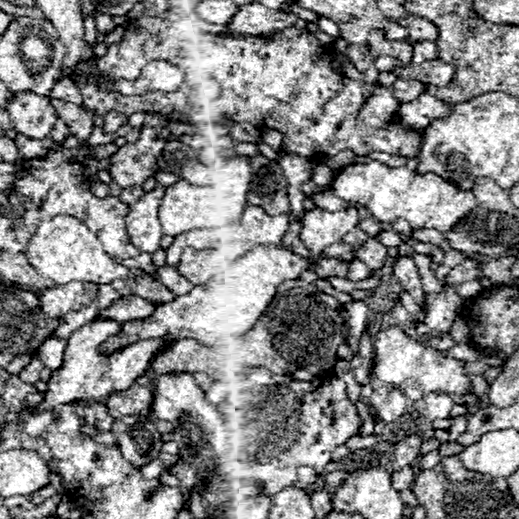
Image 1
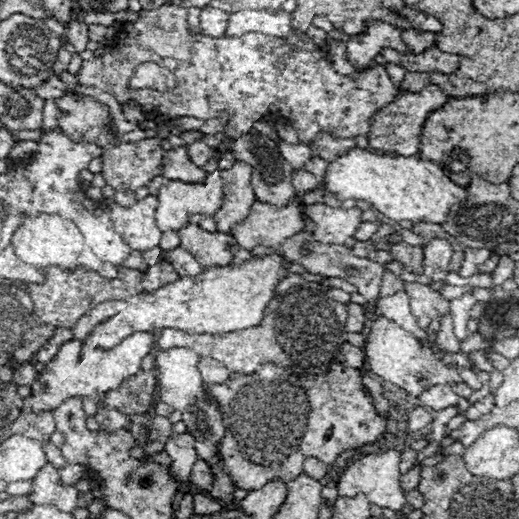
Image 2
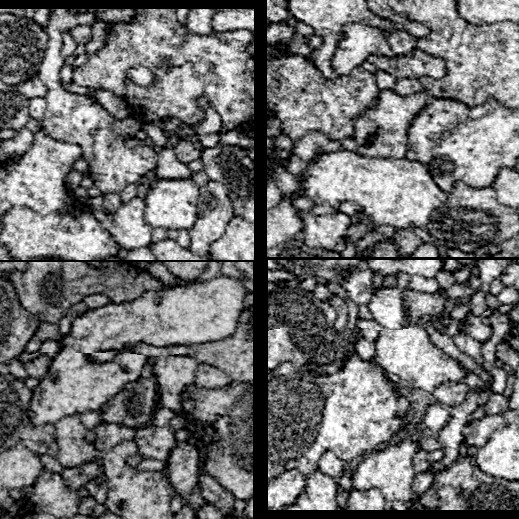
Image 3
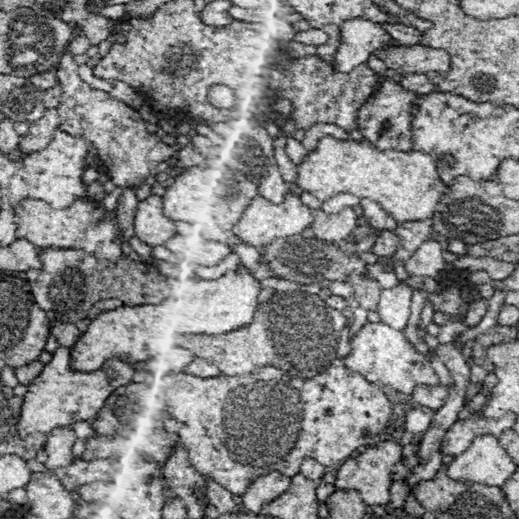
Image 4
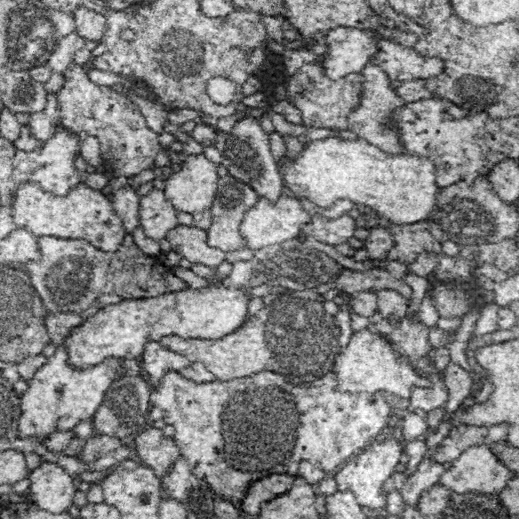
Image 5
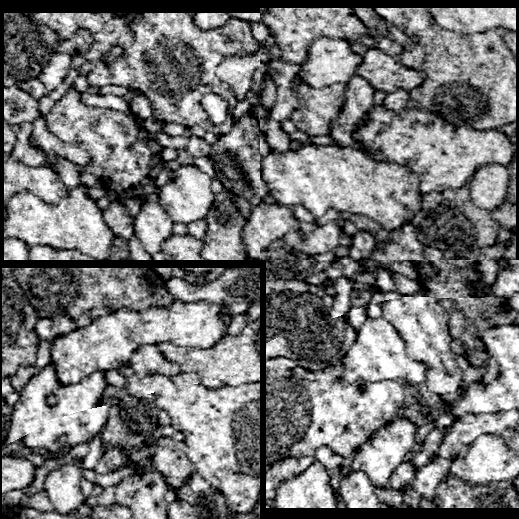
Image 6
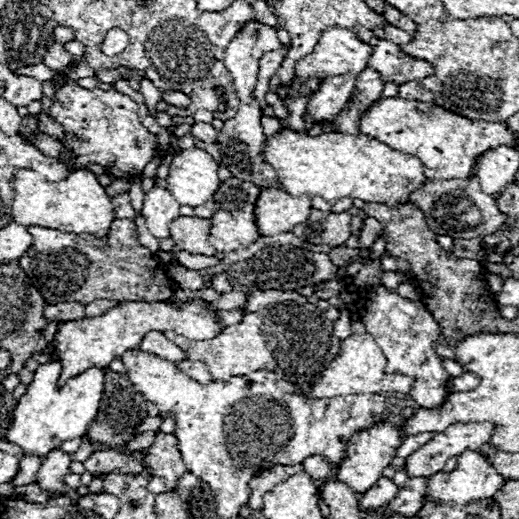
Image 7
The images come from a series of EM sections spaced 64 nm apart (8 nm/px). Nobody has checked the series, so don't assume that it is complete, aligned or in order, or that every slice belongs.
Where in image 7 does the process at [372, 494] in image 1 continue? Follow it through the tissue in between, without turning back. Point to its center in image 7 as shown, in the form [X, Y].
[372, 451]

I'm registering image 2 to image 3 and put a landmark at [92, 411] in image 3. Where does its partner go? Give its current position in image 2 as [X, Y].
[92, 402]

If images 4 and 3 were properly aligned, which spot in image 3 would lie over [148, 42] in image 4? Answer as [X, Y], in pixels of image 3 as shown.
[131, 46]

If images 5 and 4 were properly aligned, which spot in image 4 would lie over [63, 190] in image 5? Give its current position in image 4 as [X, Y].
[61, 196]

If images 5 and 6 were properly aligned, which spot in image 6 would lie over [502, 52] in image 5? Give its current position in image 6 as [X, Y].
[489, 62]

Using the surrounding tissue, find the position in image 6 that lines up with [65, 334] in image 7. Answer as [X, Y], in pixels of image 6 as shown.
[57, 345]

